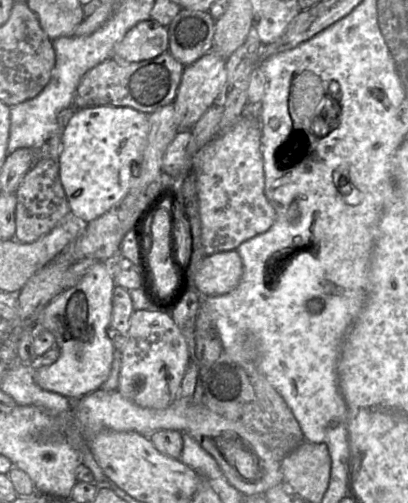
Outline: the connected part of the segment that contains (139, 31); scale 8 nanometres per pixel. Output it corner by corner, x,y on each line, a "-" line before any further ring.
148,19
138,22
114,47
113,57
120,61
140,62
168,51
167,27

